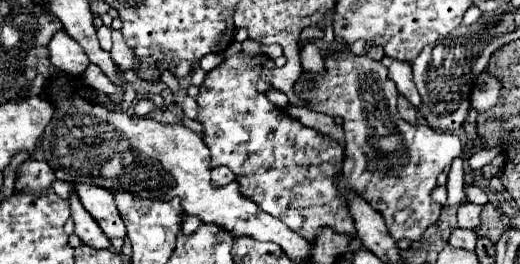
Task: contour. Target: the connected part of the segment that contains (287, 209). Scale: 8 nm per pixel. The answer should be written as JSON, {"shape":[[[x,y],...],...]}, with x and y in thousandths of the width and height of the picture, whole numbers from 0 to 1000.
{"shape":[[[458,201],[435,223],[427,246],[396,277],[396,299],[377,367],[377,390],[381,390],[377,458],[388,466],[388,534],[404,564],[400,633],[412,640],[412,633],[435,625],[454,663],[462,731],[469,746],[485,754],[504,799],[527,814],[531,830],[550,845],[562,875],[569,875],[596,920],[608,913],[608,898],[623,860],[635,860],[646,883],[658,883],[681,905],[685,898],[681,830],[642,693],[642,670],[658,655],[662,557],[646,527],[623,519],[615,496],[596,489],[577,458],[562,451],[546,413],[519,390],[508,352],[496,352],[492,307],[500,299],[504,254],[477,254],[481,231],[485,216],[473,201]]]}

